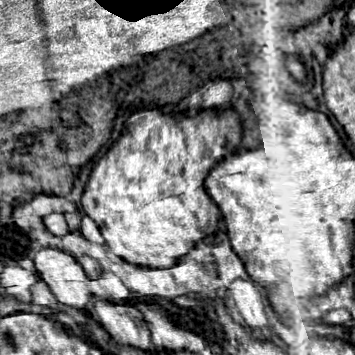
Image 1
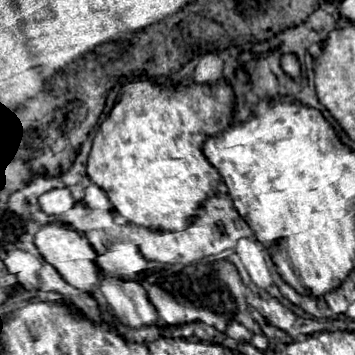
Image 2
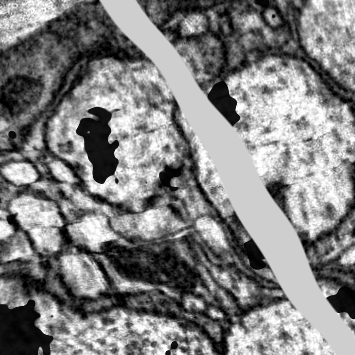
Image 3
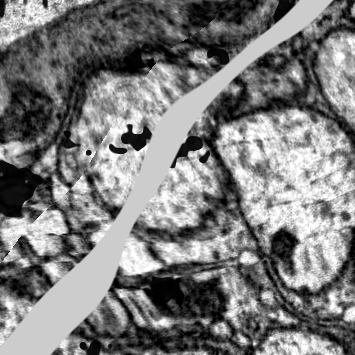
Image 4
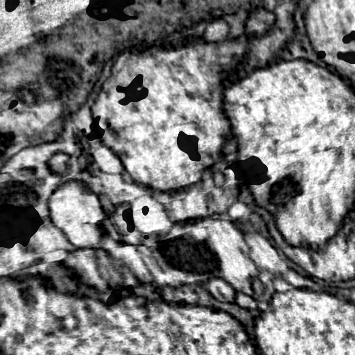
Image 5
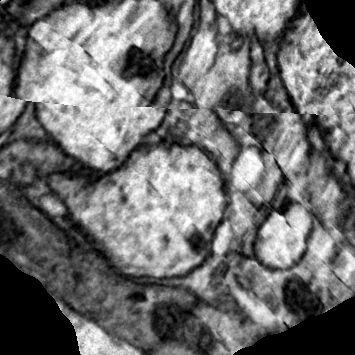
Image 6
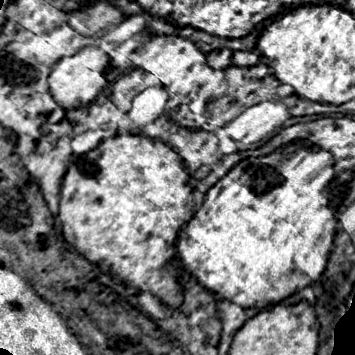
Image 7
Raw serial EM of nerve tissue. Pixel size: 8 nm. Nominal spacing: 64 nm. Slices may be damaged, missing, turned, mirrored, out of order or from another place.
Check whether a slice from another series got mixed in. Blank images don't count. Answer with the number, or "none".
none

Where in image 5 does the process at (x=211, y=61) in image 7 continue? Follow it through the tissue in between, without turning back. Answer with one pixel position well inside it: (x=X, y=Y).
(x=221, y=290)

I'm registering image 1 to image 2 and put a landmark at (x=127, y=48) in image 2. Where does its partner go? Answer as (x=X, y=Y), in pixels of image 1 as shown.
(x=138, y=75)

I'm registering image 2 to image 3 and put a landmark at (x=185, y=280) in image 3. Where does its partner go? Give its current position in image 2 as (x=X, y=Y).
(x=225, y=305)

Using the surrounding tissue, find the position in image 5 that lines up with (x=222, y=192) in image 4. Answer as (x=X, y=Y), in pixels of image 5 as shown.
(x=223, y=147)

